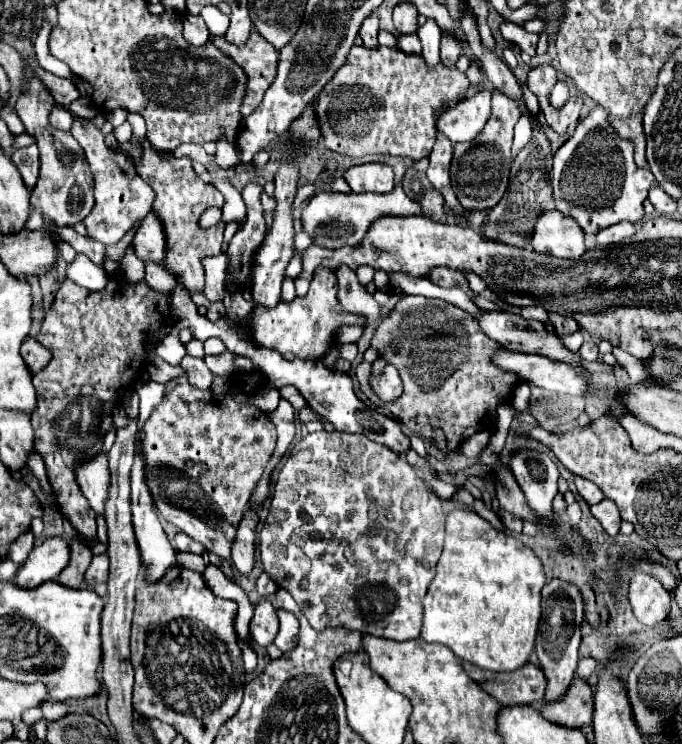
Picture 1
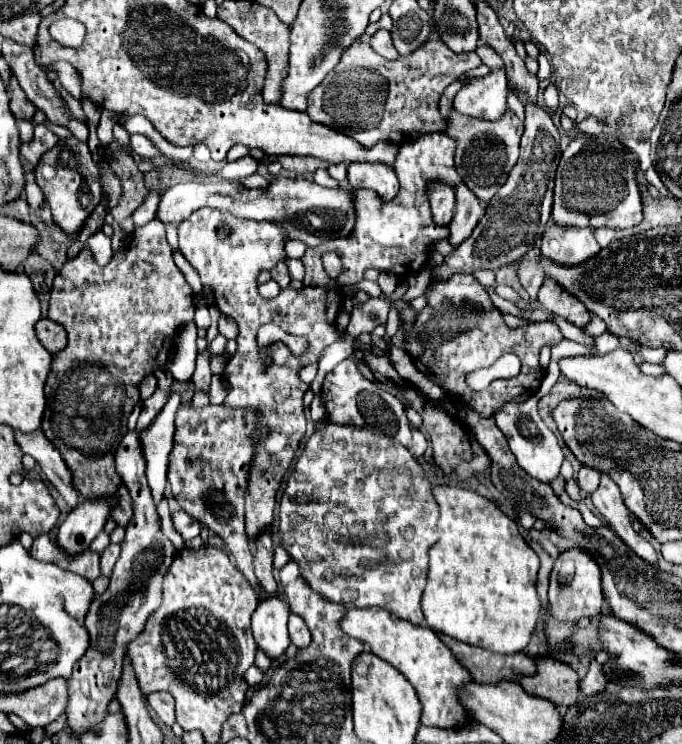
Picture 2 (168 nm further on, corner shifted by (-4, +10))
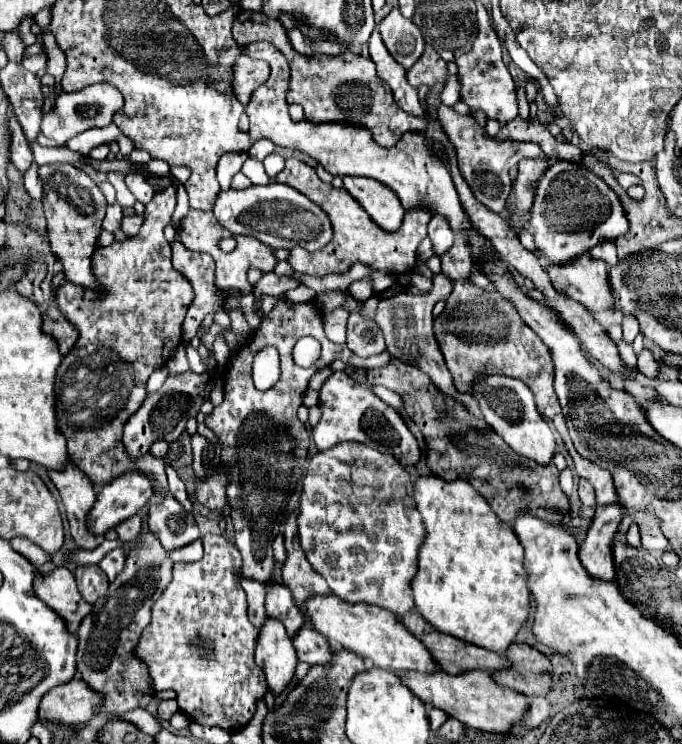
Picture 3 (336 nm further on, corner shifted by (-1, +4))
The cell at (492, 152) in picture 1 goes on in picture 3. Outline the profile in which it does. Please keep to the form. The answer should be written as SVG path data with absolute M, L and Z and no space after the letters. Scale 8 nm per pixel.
M445 105L437 107L437 119L441 121L443 131L447 133L449 141L453 143L453 147L457 151L459 169L461 169L463 177L467 179L467 183L469 183L473 195L477 197L477 201L487 205L495 213L503 213L507 197L511 193L509 167L517 165L521 159L539 159L539 157L543 157L541 147L537 147L533 143L521 143L521 141L495 143L487 133L481 131L481 127L475 123L475 119L471 119L471 115L463 117L463 115L455 113L451 107L445 107Z

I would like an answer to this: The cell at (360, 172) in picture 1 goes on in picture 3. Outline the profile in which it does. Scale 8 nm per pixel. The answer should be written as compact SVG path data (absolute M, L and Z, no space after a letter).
M343 177L345 189L369 213L369 217L385 231L397 231L403 223L405 209L397 203L397 195L383 183L361 177Z

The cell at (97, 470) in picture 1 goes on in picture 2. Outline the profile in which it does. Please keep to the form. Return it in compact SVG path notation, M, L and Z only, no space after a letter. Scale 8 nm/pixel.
M120 485L120 489L118 489L116 495L118 495L118 499L120 499L120 505L112 509L110 517L112 517L118 525L126 527L128 521L132 519L132 501L130 501L130 495L128 495L128 491L126 491L124 485Z

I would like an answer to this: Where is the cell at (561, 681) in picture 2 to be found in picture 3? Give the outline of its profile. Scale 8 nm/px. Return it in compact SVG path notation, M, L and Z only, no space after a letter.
M513 643L505 649L503 655L511 661L509 671L491 671L491 677L499 685L523 693L527 697L545 697L549 693L551 661L543 653L531 649L525 643Z

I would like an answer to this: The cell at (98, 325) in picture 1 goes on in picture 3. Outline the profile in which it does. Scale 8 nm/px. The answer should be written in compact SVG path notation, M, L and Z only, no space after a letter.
M169 185L163 193L157 193L145 205L145 223L135 237L125 241L115 241L109 247L99 247L93 255L93 273L99 283L105 287L103 293L77 287L65 281L57 291L57 303L61 313L79 329L79 339L75 347L63 357L63 363L55 377L55 393L57 393L57 423L59 431L67 437L69 457L71 461L95 483L109 483L111 479L123 475L125 471L143 469L153 481L157 481L157 495L167 489L165 467L171 465L183 453L183 445L179 441L169 445L169 453L165 459L155 455L143 455L143 459L129 459L125 455L125 445L121 443L123 425L129 415L141 407L147 397L147 379L149 375L167 363L169 349L175 349L181 343L181 325L185 319L185 311L193 301L191 283L173 269L171 265L171 247L163 237L165 225L171 221L171 215L177 205L177 187Z

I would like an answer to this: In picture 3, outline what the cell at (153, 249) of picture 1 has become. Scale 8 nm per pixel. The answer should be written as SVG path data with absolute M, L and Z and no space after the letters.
M251 185L243 191L221 191L215 203L215 219L235 235L253 235L273 249L293 249L303 247L307 251L323 249L333 237L331 223L311 199L291 189L289 185Z

